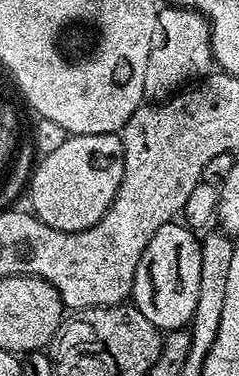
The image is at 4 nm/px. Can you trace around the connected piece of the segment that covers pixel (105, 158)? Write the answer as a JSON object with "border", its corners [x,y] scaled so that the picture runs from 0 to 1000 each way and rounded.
{"border":[[[473,351],[368,362],[297,356],[243,399],[142,439],[121,481],[126,551],[209,606],[243,617],[331,617],[381,606],[439,572],[506,495],[510,471],[510,359]]]}

